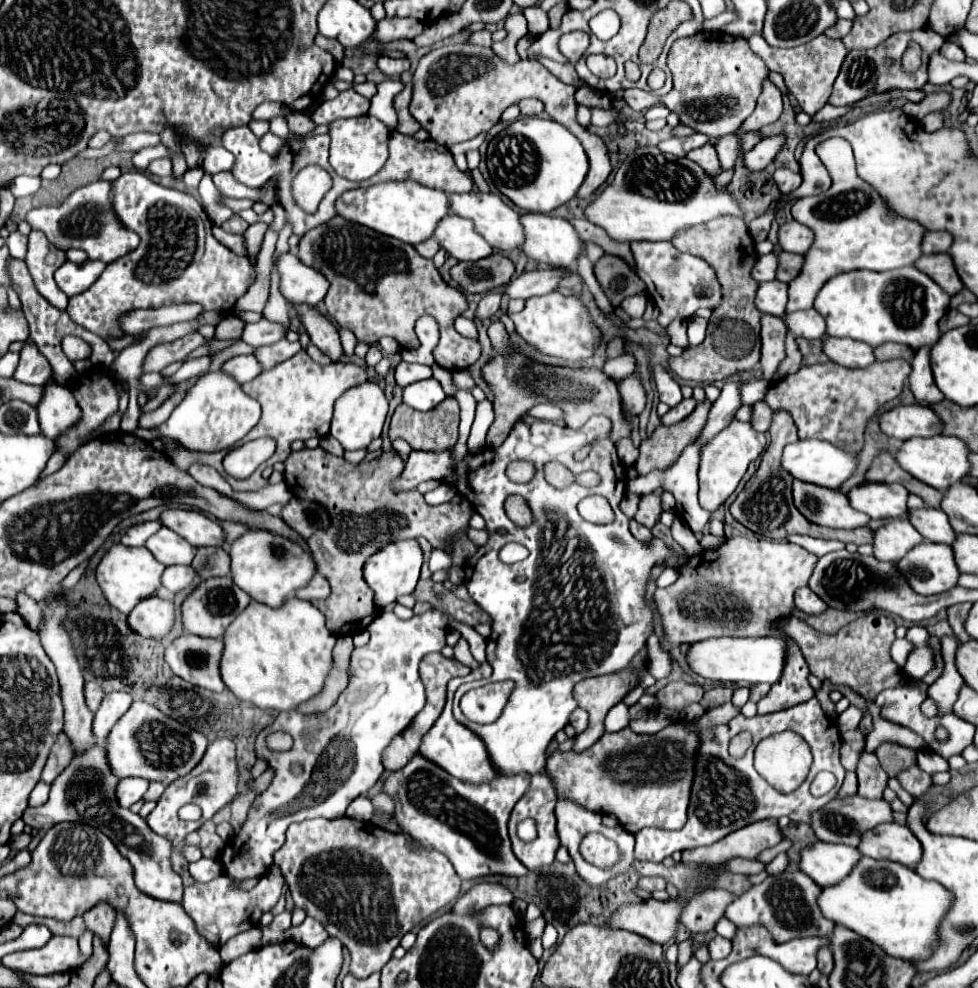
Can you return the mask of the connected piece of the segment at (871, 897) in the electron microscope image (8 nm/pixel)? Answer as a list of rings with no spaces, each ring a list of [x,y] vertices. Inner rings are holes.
[[[863,856],[861,862],[853,868],[853,872],[843,882],[823,888],[817,902],[825,918],[861,934],[863,938],[881,946],[889,956],[903,958],[907,962],[917,962],[929,958],[935,946],[941,944],[941,920],[953,906],[953,894],[947,892],[939,882],[925,880],[915,870],[903,864],[891,860],[873,860]]]

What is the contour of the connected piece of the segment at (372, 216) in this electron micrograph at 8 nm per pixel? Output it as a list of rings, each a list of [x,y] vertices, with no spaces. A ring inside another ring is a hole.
[[[401,180],[401,182],[381,182],[369,188],[357,188],[345,192],[337,200],[337,214],[369,226],[385,236],[393,236],[407,244],[419,244],[433,236],[439,220],[449,214],[449,196],[443,190],[433,190],[421,182]]]

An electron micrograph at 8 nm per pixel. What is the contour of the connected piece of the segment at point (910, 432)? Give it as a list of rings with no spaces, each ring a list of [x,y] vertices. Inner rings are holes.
[[[919,404],[897,406],[885,412],[879,418],[879,422],[881,422],[881,430],[887,436],[899,440],[909,440],[915,436],[923,436],[923,438],[937,436],[945,426],[929,406],[919,406]]]

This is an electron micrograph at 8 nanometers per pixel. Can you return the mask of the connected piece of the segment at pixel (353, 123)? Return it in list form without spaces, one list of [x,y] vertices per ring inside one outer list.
[[[359,116],[359,118],[335,120],[331,122],[329,128],[331,128],[329,130],[329,136],[331,136],[329,164],[339,176],[361,182],[381,170],[381,166],[387,160],[387,140],[389,140],[389,130],[383,122],[379,122],[373,116]]]

